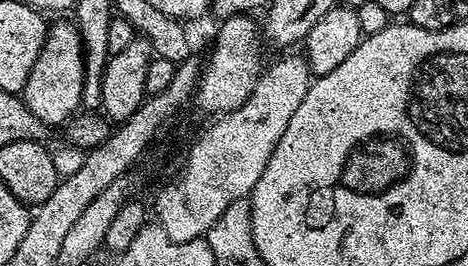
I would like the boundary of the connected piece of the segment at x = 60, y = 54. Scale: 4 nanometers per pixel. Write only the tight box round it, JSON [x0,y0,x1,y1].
[23,20,84,125]

